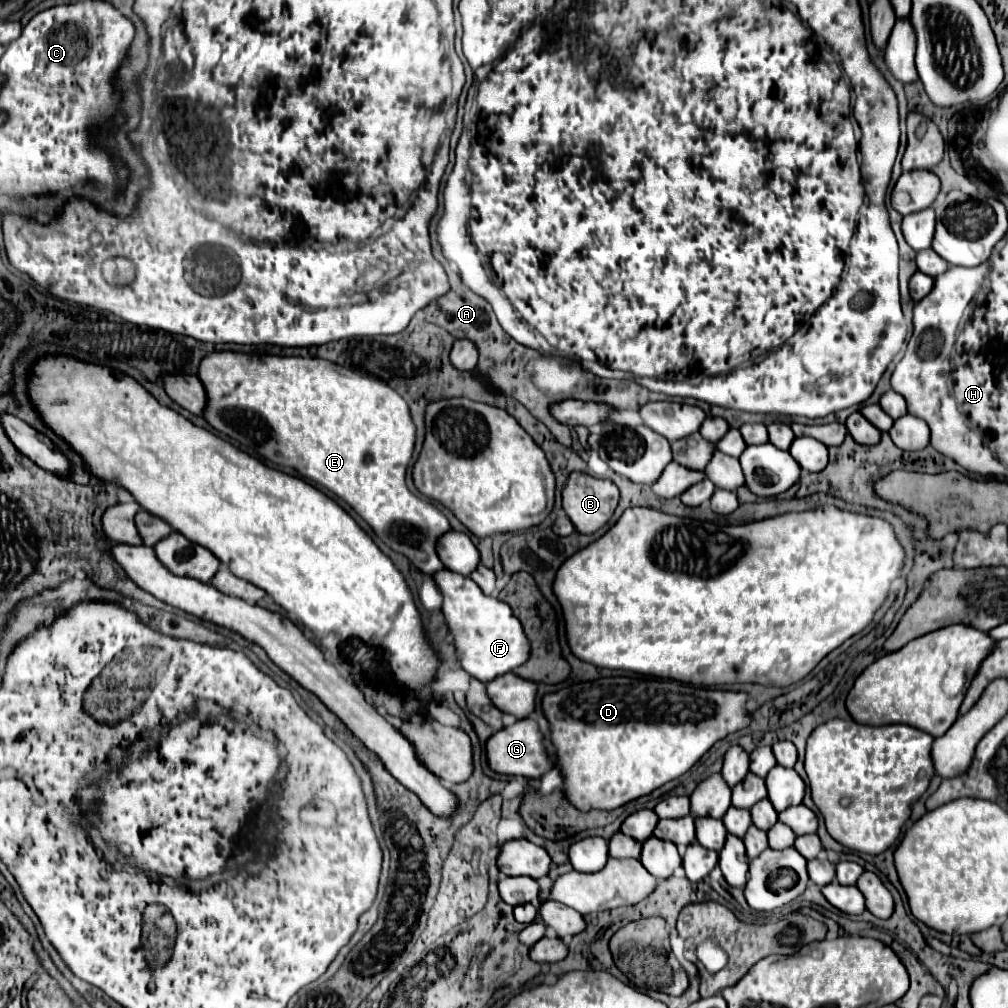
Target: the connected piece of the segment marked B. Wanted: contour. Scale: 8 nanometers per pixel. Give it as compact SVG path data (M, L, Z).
M573 471L563 489L563 509L579 533L595 533L603 527L619 501L619 489L609 479L597 479Z

